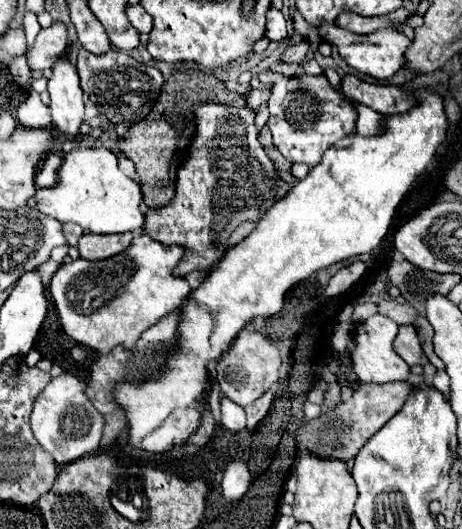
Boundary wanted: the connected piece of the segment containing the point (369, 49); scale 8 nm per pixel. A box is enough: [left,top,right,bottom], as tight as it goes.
[318,23,412,79]

